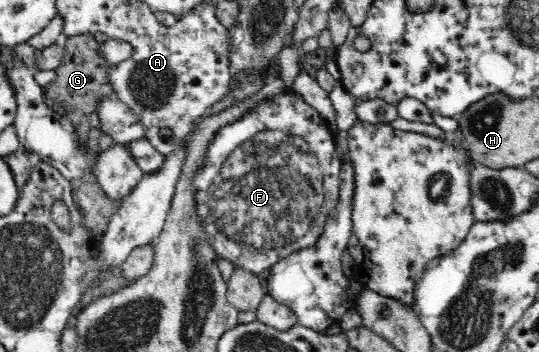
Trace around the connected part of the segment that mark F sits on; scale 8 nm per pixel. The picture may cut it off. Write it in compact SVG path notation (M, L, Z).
M292 91L279 92L271 98L261 98L253 108L249 108L239 120L233 120L217 130L217 134L209 140L207 150L203 154L201 166L193 172L193 203L195 203L195 213L202 226L202 232L210 244L210 248L220 259L227 259L234 268L241 268L249 275L258 276L265 270L271 270L277 262L288 258L305 248L311 248L319 241L321 234L325 230L323 219L331 215L337 203L340 201L340 162L335 151L334 133L328 127L324 118L311 106Z

